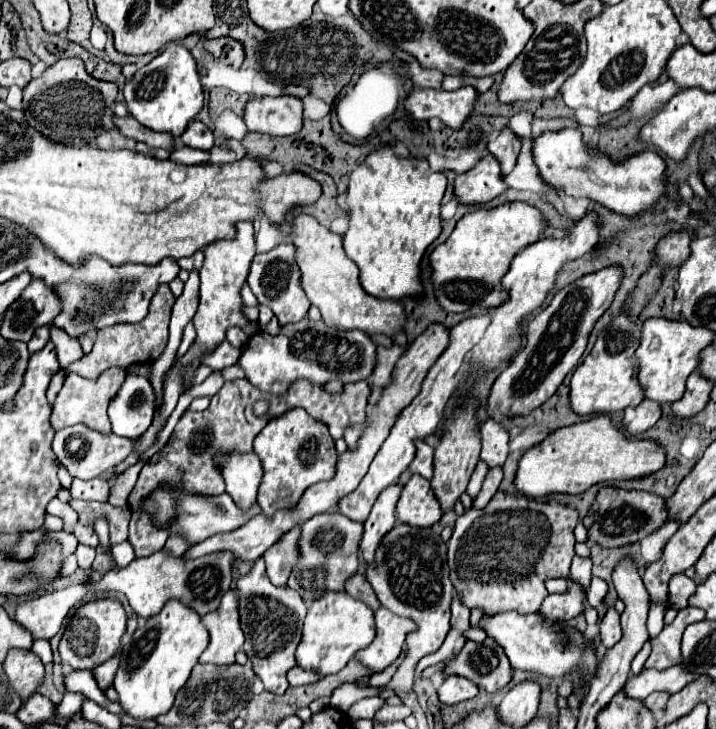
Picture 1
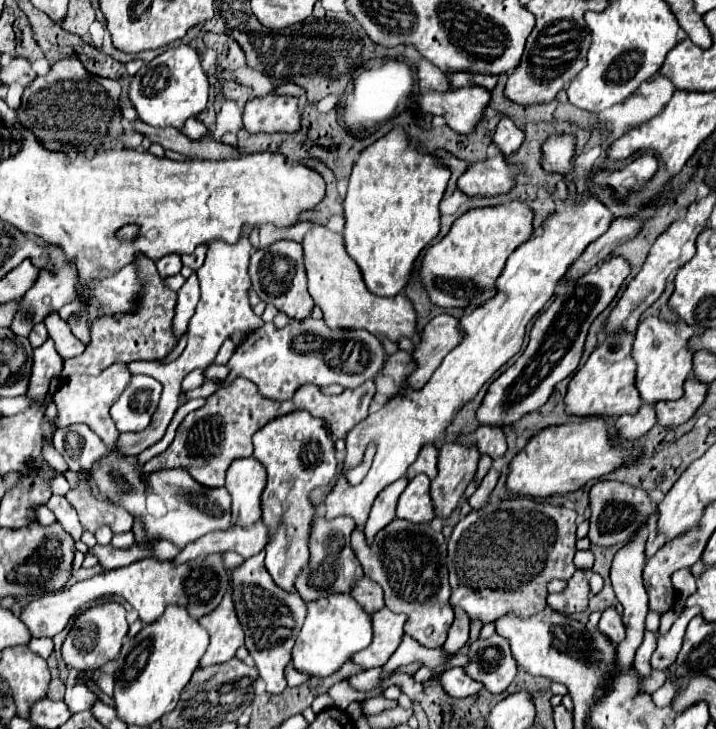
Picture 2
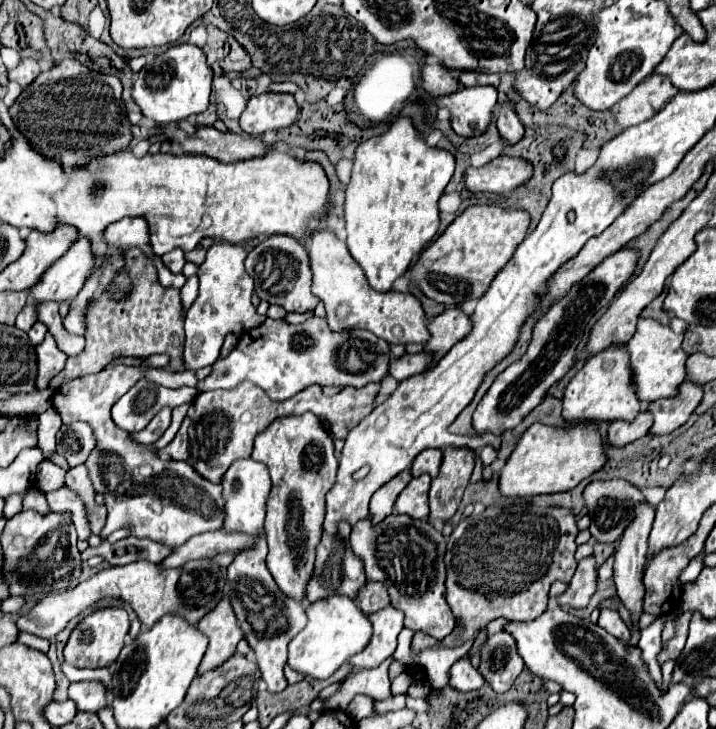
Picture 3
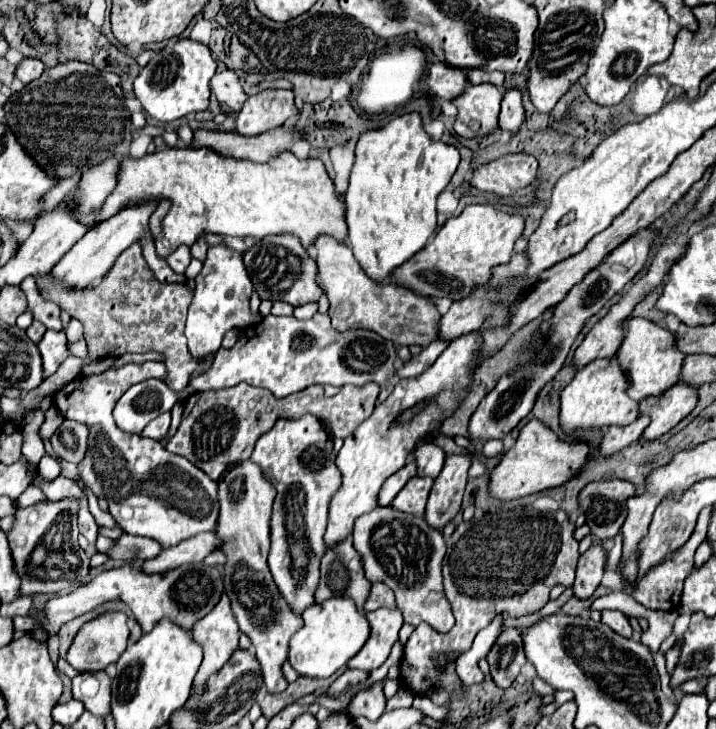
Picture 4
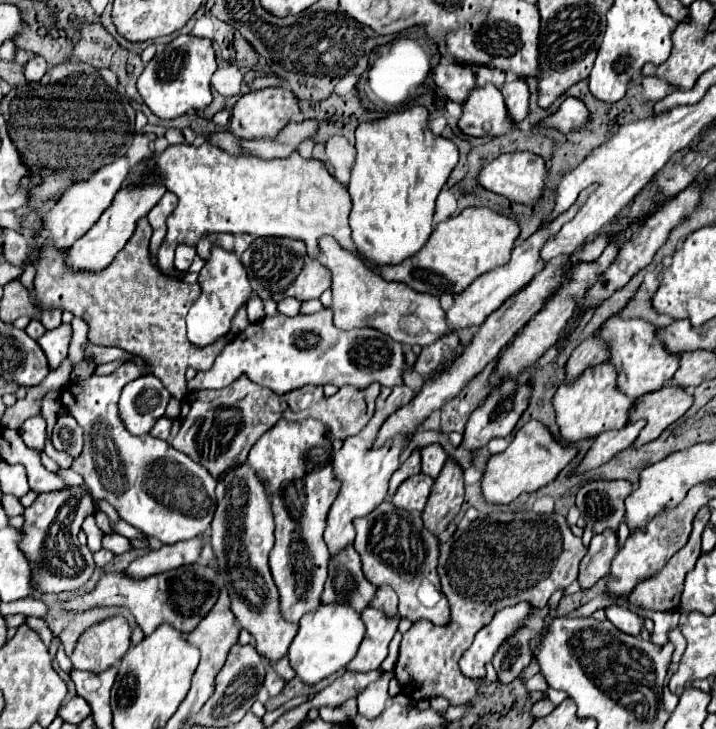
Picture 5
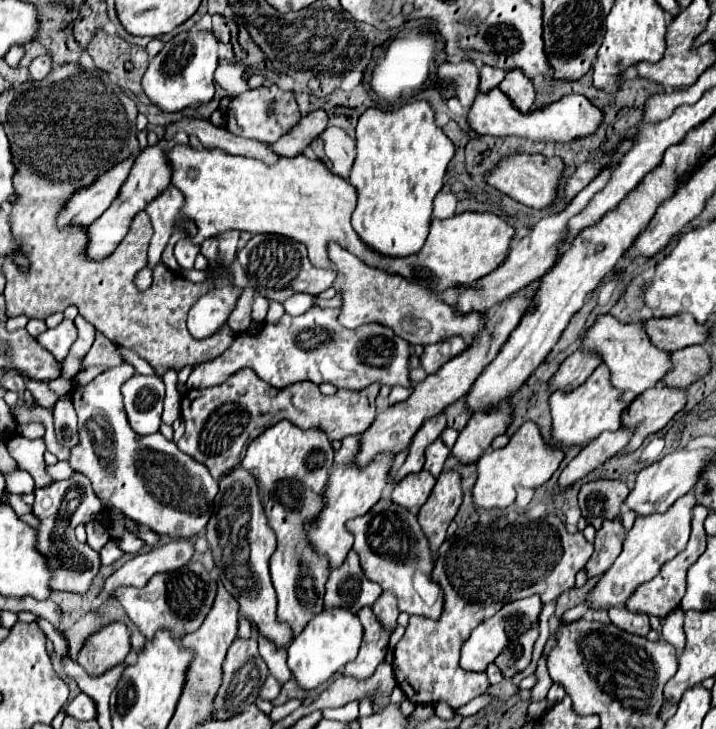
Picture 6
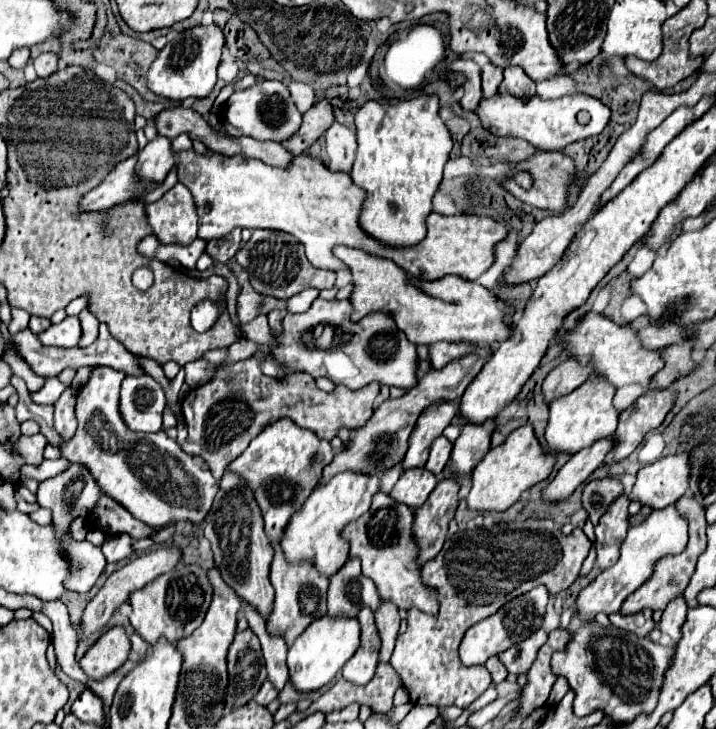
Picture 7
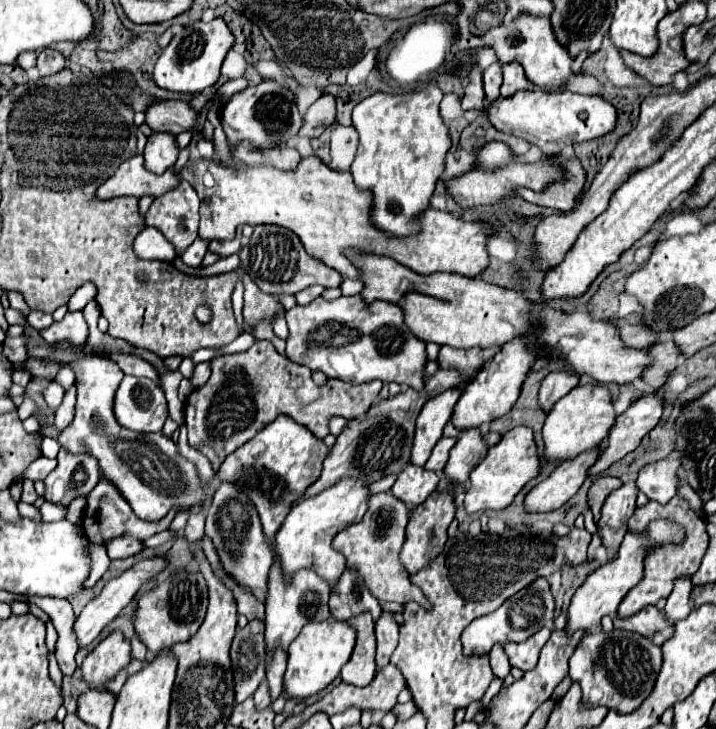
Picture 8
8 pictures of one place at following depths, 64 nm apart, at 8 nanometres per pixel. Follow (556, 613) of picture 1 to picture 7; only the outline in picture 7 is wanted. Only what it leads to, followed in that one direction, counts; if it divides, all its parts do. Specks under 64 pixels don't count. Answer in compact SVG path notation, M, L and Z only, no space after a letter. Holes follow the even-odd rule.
M622 494L608 512L600 518L596 526L596 566L600 570L610 568L616 564L620 556L620 544L628 532L628 504L630 500Z

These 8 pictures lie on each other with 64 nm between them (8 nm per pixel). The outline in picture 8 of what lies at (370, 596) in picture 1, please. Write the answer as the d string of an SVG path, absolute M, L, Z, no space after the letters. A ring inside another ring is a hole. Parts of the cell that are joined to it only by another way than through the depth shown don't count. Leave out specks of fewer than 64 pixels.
M384 610L382 616L376 620L376 638L378 638L376 662L378 668L384 668L390 662L390 656L398 644L398 622L394 620L392 612Z

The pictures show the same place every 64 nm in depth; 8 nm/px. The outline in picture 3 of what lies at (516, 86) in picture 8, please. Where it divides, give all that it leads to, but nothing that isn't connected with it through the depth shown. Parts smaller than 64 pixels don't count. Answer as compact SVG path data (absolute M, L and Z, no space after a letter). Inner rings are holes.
M512 102L504 104L502 110L500 110L500 116L498 116L498 134L502 140L506 140L506 144L516 144L522 140L524 136L524 126L520 124L514 108L512 108Z

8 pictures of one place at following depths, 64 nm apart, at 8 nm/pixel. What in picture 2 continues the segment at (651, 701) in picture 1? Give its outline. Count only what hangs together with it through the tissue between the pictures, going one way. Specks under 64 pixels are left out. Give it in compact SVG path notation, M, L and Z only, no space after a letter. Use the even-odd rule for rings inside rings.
M668 678L664 685L652 694L652 698L658 707L664 707L671 703L676 692L677 689L675 689L674 685L670 681L670 678Z

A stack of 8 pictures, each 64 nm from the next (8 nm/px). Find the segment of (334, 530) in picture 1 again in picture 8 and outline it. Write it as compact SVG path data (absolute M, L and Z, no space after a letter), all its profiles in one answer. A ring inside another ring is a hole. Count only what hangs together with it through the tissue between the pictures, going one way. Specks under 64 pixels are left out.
M346 568L336 582L336 588L330 592L330 614L336 620L350 620L362 612L370 612L374 618L382 614L378 600L360 582L364 580L352 568Z

